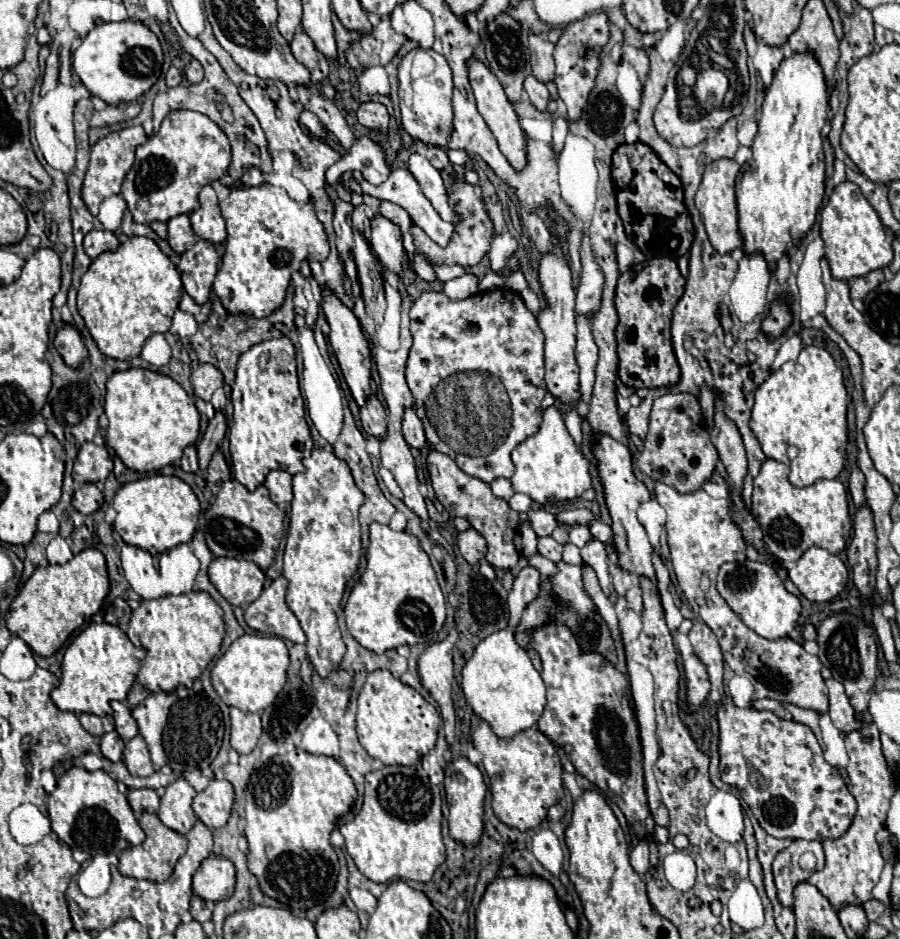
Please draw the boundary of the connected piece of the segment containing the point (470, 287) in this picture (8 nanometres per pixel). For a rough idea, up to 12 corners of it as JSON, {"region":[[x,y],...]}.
{"region":[[462,274],[442,282],[448,300],[464,300],[478,292],[478,278]]}

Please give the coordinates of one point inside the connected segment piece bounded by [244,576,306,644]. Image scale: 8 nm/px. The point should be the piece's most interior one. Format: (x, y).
(268, 614)

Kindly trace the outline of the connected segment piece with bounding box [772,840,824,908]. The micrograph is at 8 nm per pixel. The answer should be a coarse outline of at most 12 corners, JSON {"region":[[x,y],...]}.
{"region":[[794,840],[774,858],[778,902],[792,908],[792,890],[814,870],[802,868],[804,852],[824,866],[818,840]]}

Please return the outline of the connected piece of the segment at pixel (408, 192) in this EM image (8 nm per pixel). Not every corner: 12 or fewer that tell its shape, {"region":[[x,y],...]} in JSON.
{"region":[[406,168],[392,170],[376,188],[362,190],[402,206],[438,246],[454,224],[444,222]]}

